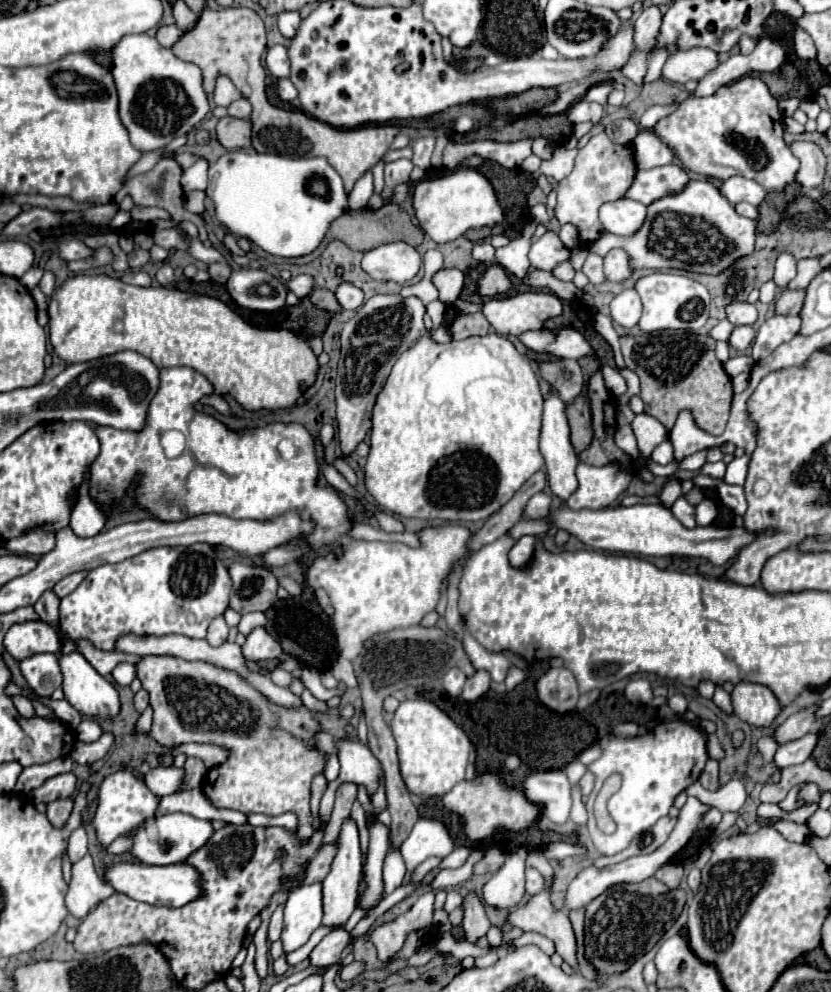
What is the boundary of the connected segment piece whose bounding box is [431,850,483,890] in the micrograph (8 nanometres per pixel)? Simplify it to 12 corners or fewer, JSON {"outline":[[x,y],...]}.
{"outline":[[481,850],[469,856],[457,870],[441,870],[433,878],[435,890],[463,884],[471,878],[473,864],[483,858]]}

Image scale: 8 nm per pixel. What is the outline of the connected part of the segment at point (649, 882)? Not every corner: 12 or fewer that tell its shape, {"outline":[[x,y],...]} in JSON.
{"outline":[[655,878],[585,908],[585,958],[623,974],[675,924],[687,894]]}

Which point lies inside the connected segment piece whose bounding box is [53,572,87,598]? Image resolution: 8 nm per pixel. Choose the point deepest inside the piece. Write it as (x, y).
(65, 586)

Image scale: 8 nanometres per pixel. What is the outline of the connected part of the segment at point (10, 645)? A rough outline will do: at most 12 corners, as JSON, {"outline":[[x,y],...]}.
{"outline":[[41,620],[13,624],[3,646],[17,660],[57,654],[61,642]]}

